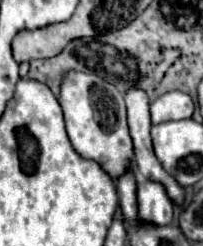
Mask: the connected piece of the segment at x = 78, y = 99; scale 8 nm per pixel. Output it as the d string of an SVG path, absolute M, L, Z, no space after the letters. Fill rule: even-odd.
M67 71L61 79L59 103L65 115L67 135L75 151L85 159L97 161L111 177L123 175L133 159L133 143L129 137L123 95L117 87L95 73Z

